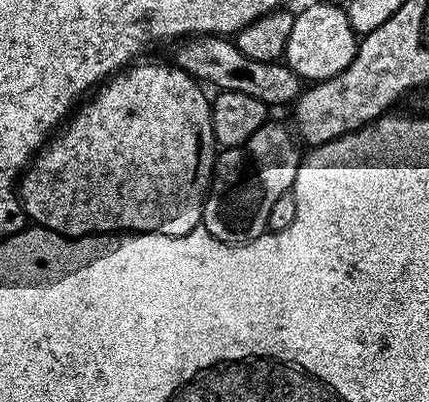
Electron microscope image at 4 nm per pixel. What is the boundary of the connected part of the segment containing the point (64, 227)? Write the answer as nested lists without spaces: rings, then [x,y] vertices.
[[[132,64],[106,79],[66,119],[62,129],[48,141],[47,145],[31,159],[29,165],[22,171],[17,183],[17,197],[22,213],[26,217],[28,214],[31,217],[30,221],[34,225],[44,226],[53,232],[64,234],[66,238],[114,236],[120,232],[134,232],[137,234],[164,234],[173,239],[193,232],[202,223],[203,200],[207,196],[207,186],[211,182],[211,169],[215,167],[217,153],[215,133],[211,127],[211,102],[209,101],[209,94],[208,98],[206,94],[208,91],[200,83],[196,82],[191,75],[185,73],[174,64],[168,64],[168,66],[138,65]]]

